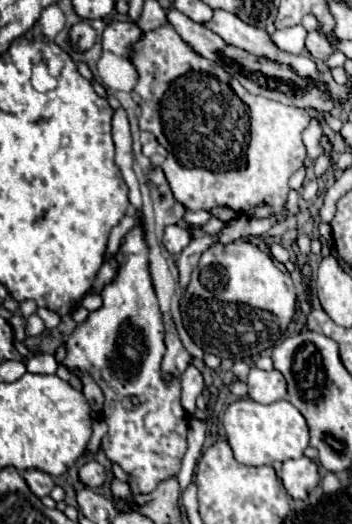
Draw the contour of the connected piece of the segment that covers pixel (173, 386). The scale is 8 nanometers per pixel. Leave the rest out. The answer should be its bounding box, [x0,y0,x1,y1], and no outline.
[63,226,189,494]

